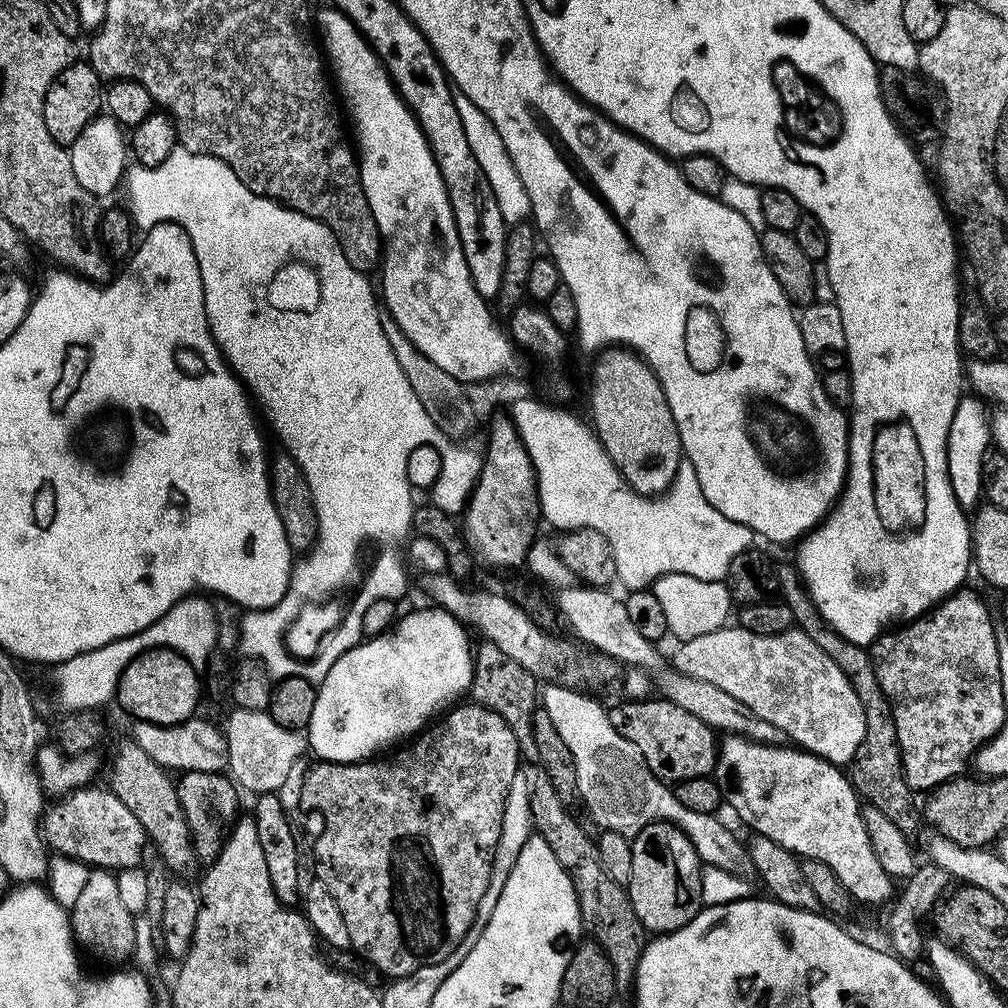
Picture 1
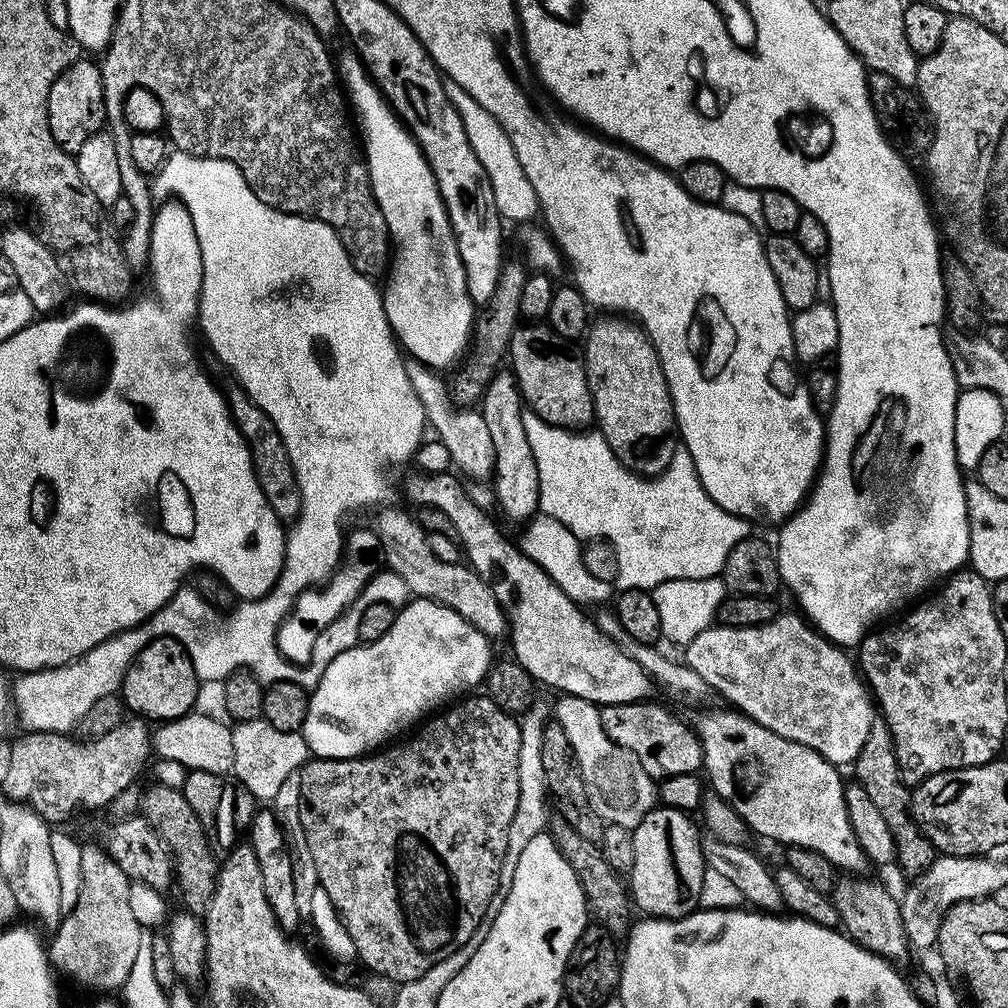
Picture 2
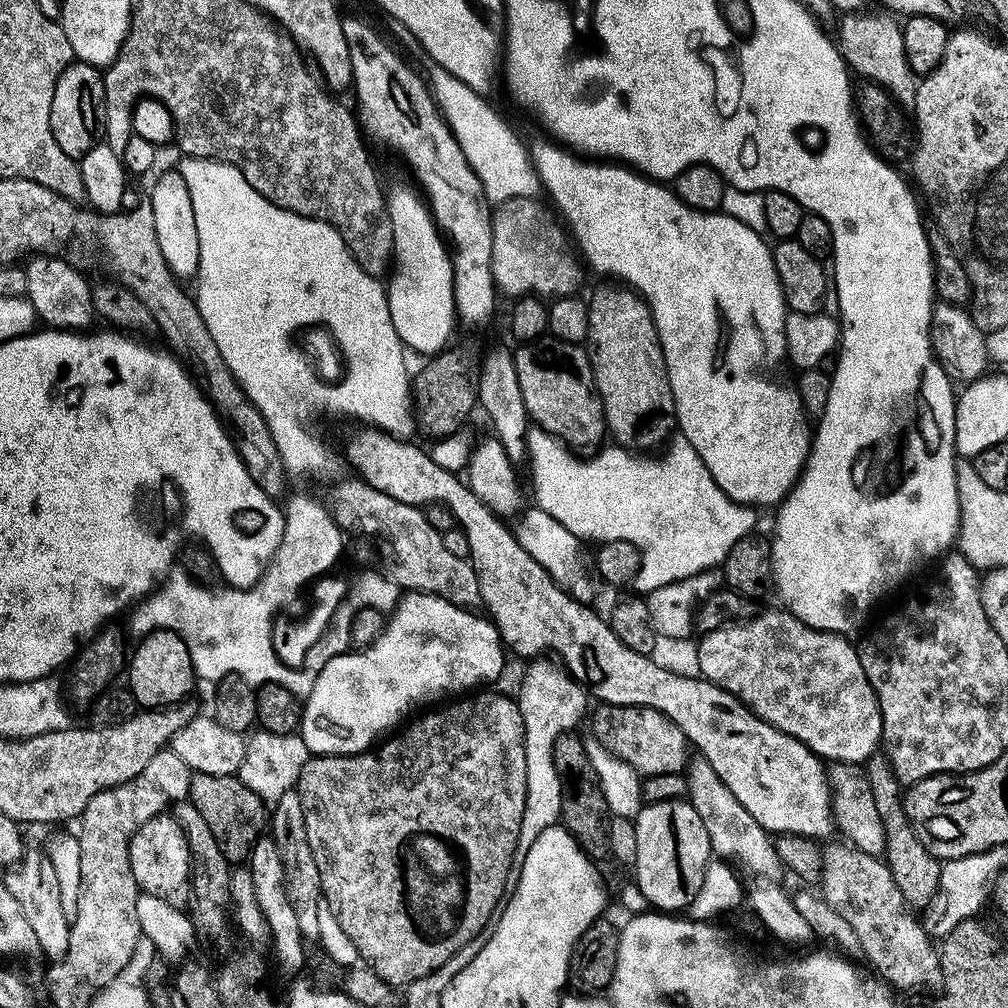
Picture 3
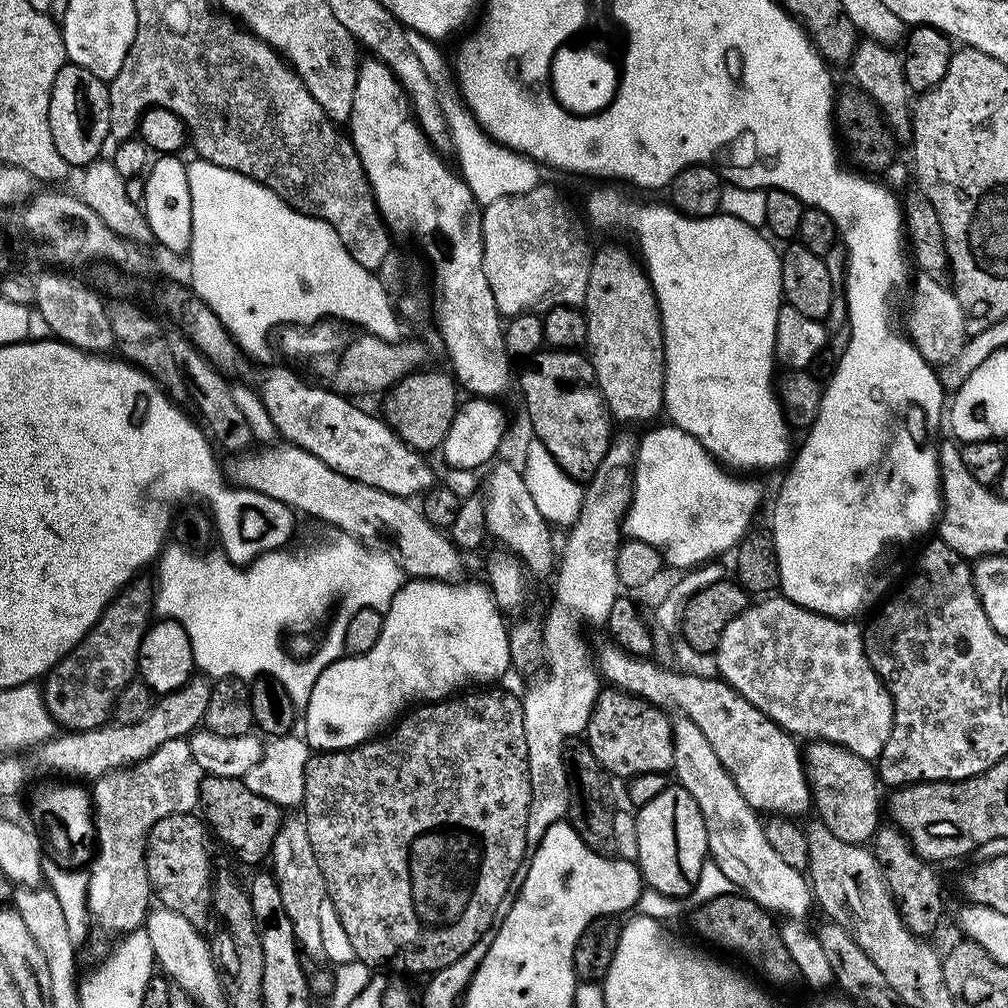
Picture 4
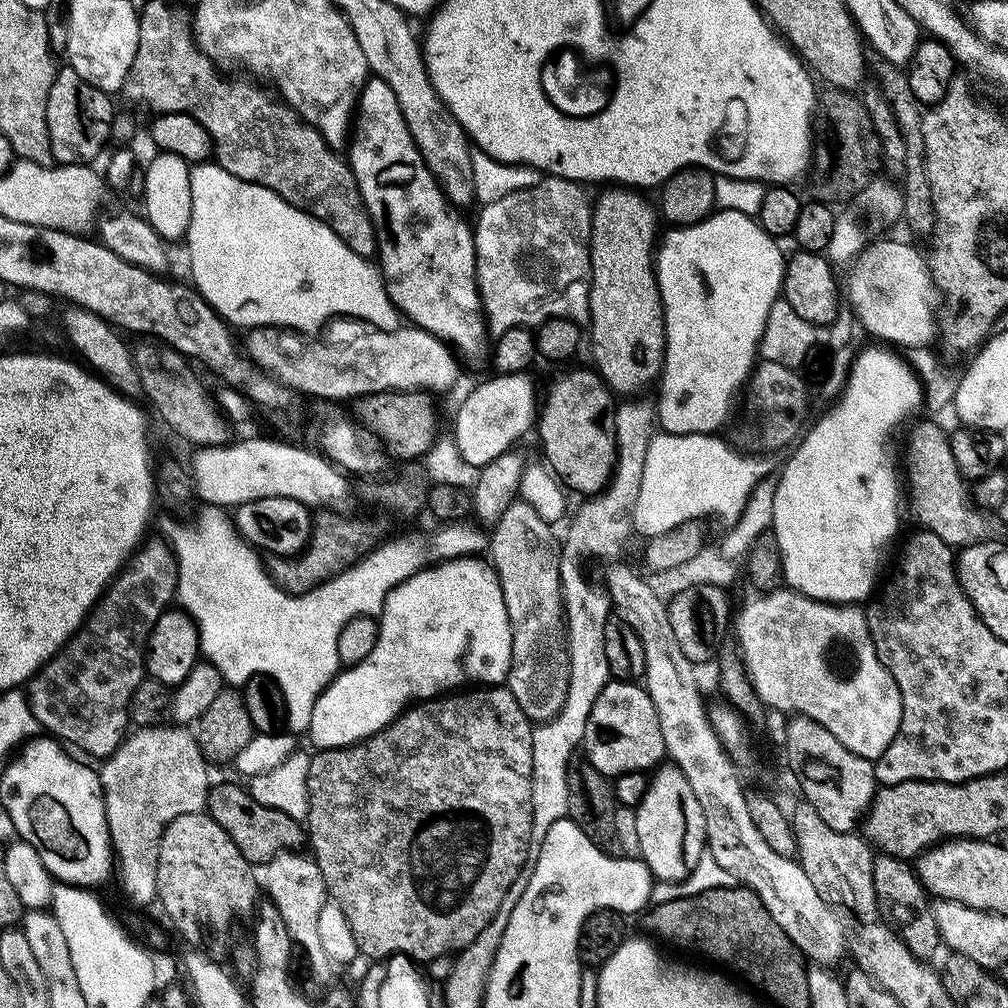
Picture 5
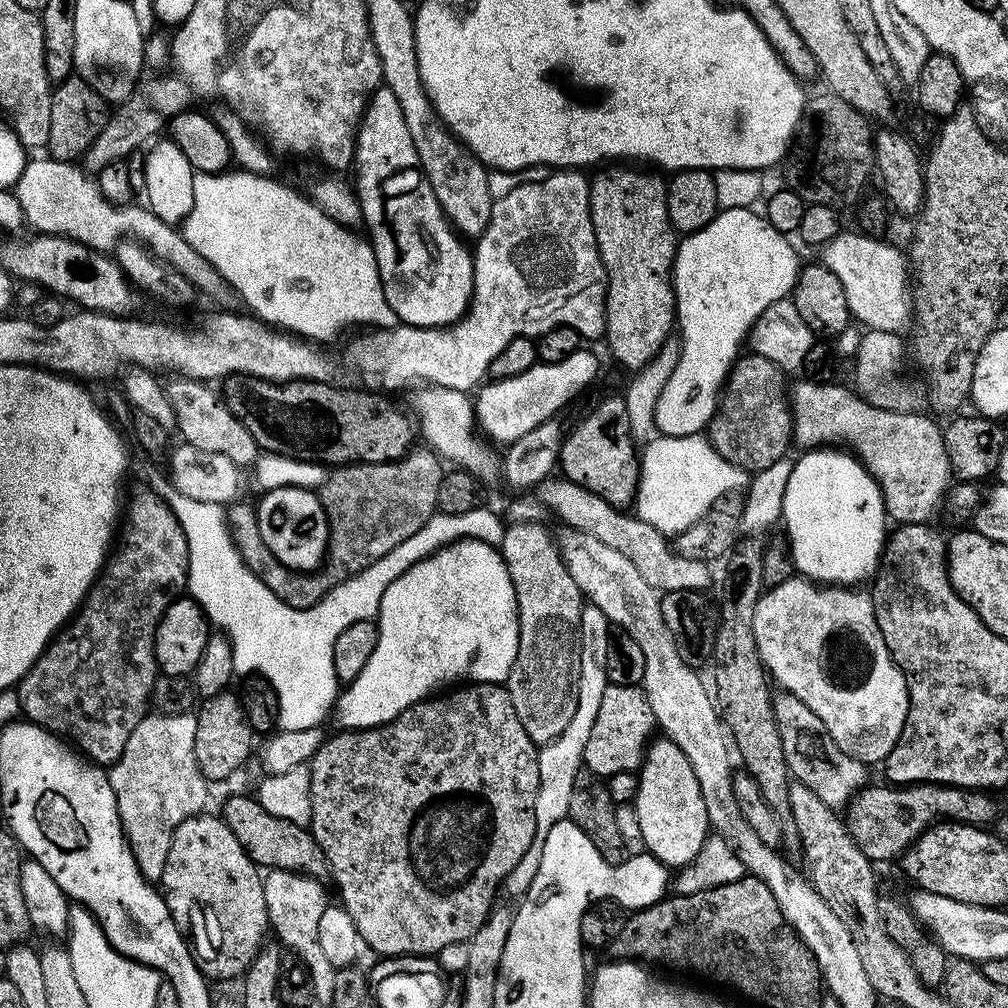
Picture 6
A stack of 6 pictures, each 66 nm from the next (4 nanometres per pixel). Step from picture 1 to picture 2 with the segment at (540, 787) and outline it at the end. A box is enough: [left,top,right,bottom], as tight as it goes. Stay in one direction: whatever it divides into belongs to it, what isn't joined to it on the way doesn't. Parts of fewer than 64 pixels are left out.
[550,818,630,937]

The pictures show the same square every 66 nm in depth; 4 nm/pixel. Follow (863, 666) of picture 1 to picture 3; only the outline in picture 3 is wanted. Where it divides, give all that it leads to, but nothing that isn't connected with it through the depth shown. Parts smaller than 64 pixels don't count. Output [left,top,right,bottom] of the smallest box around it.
[863,754,942,910]

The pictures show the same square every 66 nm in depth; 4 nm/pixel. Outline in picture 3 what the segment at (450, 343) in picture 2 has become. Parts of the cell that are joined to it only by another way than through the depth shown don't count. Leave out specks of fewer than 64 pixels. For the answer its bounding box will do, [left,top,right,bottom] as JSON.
[386,187,458,354]

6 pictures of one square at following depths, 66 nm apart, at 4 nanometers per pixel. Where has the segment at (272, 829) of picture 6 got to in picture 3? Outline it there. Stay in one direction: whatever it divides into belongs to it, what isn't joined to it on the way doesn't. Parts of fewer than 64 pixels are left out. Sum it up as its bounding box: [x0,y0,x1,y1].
[188,772,270,866]

